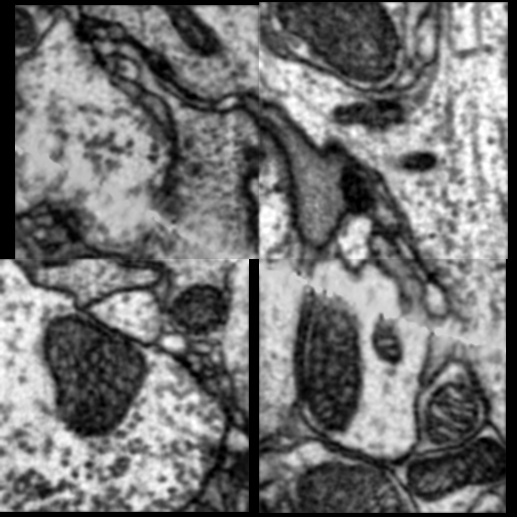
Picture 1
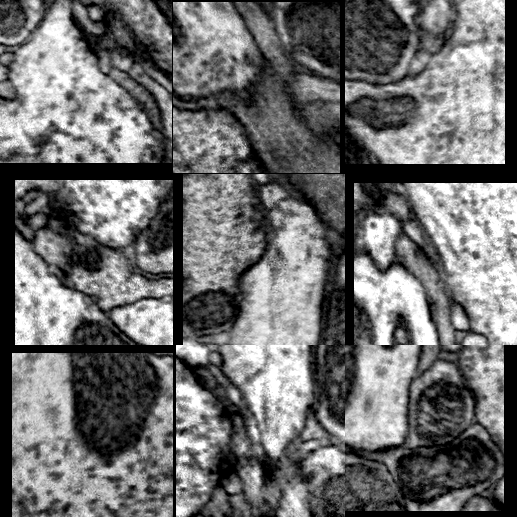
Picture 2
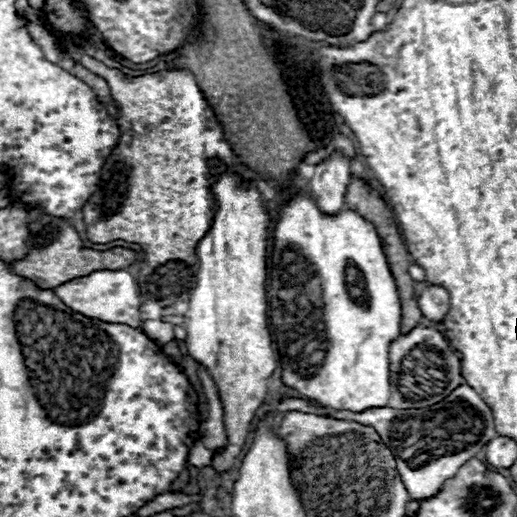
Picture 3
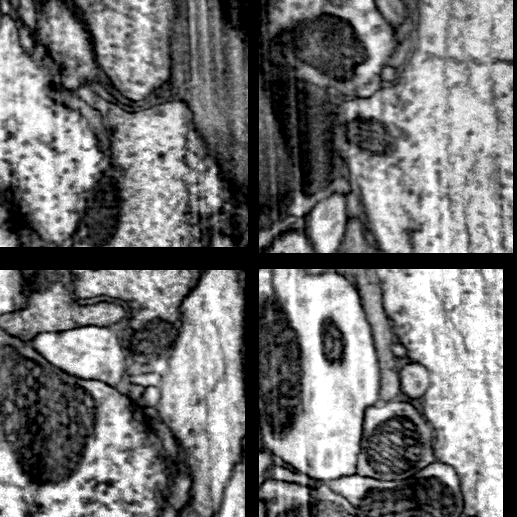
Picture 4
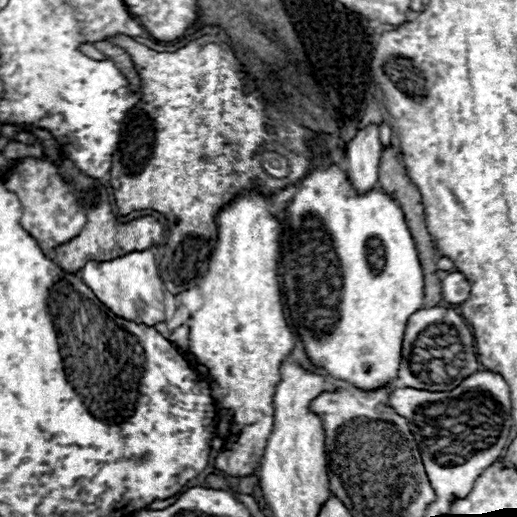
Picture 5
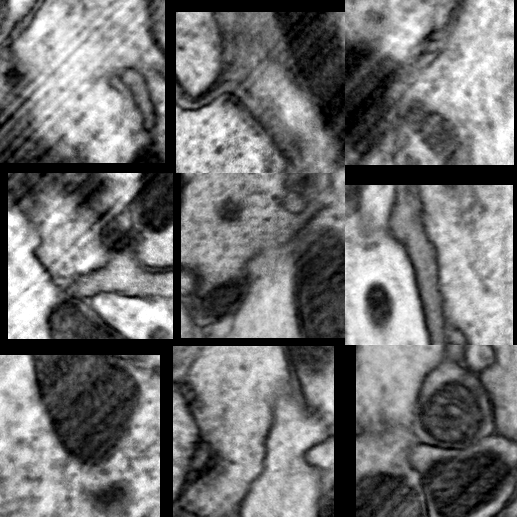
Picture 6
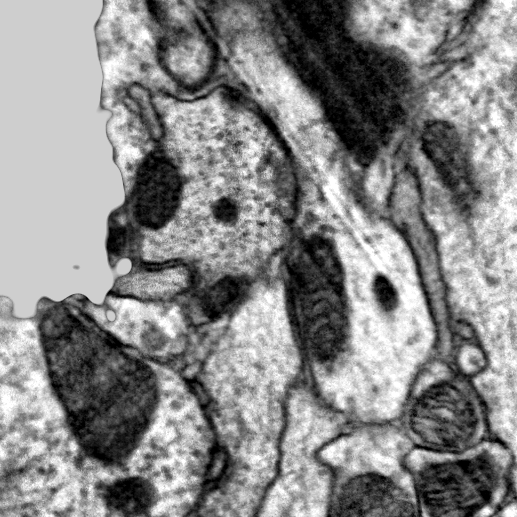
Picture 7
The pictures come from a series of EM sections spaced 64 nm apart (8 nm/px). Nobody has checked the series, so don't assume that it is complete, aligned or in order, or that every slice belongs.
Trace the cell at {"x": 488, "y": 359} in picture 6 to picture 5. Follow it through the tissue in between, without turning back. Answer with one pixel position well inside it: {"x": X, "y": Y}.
{"x": 455, "y": 286}

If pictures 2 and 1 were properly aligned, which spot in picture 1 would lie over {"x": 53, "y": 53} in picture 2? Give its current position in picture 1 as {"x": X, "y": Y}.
{"x": 59, "y": 65}

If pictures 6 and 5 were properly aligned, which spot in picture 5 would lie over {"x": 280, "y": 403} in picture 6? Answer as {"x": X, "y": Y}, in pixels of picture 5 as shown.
{"x": 283, "y": 361}

